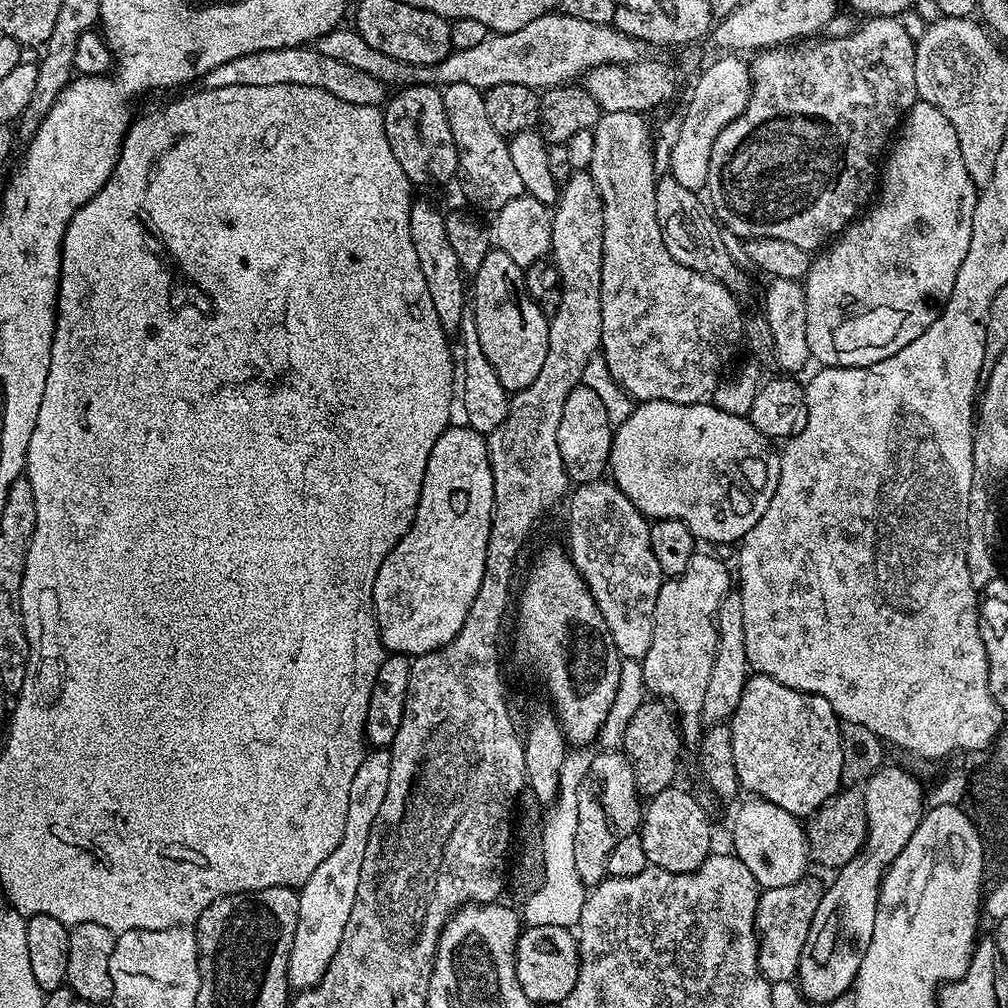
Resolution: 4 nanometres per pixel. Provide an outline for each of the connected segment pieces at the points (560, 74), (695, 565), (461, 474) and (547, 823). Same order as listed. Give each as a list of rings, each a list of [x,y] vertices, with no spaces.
[[[551,12],[540,15],[526,26],[520,27],[514,32],[491,33],[478,45],[466,48],[459,48],[452,51],[447,57],[434,65],[414,65],[404,63],[396,58],[390,58],[378,50],[371,48],[360,37],[355,29],[341,26],[334,31],[327,32],[322,38],[314,42],[315,48],[320,54],[346,62],[347,65],[355,66],[363,70],[371,77],[385,84],[385,87],[395,89],[418,88],[418,86],[434,86],[440,88],[453,85],[454,82],[466,82],[481,90],[487,90],[500,84],[522,84],[535,90],[546,90],[550,87],[559,87],[569,83],[574,77],[576,79],[583,73],[599,65],[606,64],[629,64],[641,57],[642,46],[639,41],[626,35],[620,29],[610,24],[592,23],[586,19],[580,19],[565,12]]]
[[[704,550],[697,551],[690,558],[690,566],[680,576],[665,579],[658,590],[658,602],[654,610],[654,638],[647,654],[644,655],[644,686],[653,697],[667,702],[678,710],[678,720],[682,725],[682,736],[685,741],[695,741],[701,735],[702,702],[706,702],[706,686],[710,683],[710,670],[716,657],[718,639],[718,617],[720,608],[730,595],[734,576],[728,573],[725,561],[715,554],[707,556]]]
[[[450,426],[434,442],[434,450],[430,450],[430,458],[426,462],[426,474],[422,482],[422,494],[416,507],[416,517],[410,526],[410,530],[394,546],[394,550],[382,562],[378,570],[378,578],[374,578],[374,594],[372,595],[372,611],[376,613],[376,622],[380,634],[380,641],[384,643],[385,649],[389,653],[415,658],[433,652],[439,648],[446,647],[451,640],[462,630],[462,622],[466,622],[466,614],[470,614],[470,606],[478,594],[478,590],[484,581],[484,571],[486,570],[486,558],[492,542],[492,507],[494,506],[494,478],[492,477],[492,467],[488,457],[488,441],[482,433],[475,432],[470,427]]]
[[[576,750],[564,761],[560,772],[560,793],[547,809],[542,824],[544,838],[544,881],[533,896],[523,901],[522,920],[528,926],[576,926],[580,923],[582,906],[586,895],[586,886],[578,878],[578,866],[574,864],[574,846],[580,835],[580,784],[588,772],[590,763],[587,751]]]

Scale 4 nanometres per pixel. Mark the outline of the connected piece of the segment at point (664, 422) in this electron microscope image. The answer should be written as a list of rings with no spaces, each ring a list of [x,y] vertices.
[[[646,400],[637,403],[621,424],[615,425],[612,434],[612,449],[610,450],[610,458],[608,459],[608,467],[610,469],[610,480],[616,487],[622,490],[622,494],[626,496],[634,504],[636,509],[644,515],[649,521],[657,520],[681,520],[687,528],[690,529],[692,535],[697,541],[704,542],[709,540],[712,546],[718,544],[735,545],[744,539],[745,534],[753,528],[758,522],[758,518],[762,518],[762,514],[766,514],[766,506],[770,506],[770,498],[774,498],[774,490],[778,490],[778,478],[780,477],[780,452],[771,439],[759,432],[750,422],[748,416],[735,416],[734,414],[726,414],[726,410],[716,407],[711,402],[702,404],[679,404],[678,402],[666,402],[665,400]]]

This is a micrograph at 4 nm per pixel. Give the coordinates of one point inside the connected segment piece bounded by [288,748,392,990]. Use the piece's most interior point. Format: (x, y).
(326, 899)

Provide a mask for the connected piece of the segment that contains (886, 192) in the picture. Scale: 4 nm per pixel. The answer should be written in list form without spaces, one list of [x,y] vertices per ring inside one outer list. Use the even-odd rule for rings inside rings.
[[[917,99],[914,107],[904,117],[887,156],[888,161],[885,164],[883,161],[882,164],[882,175],[878,180],[878,195],[875,197],[874,203],[859,219],[849,224],[839,236],[835,237],[827,250],[821,251],[813,259],[808,275],[802,281],[806,294],[806,342],[810,346],[811,359],[815,363],[817,360],[817,365],[825,368],[874,366],[874,362],[882,362],[886,358],[898,354],[898,350],[902,350],[902,346],[910,346],[910,342],[914,342],[914,338],[918,338],[918,334],[925,332],[943,312],[948,295],[954,290],[954,282],[958,278],[962,258],[966,258],[966,250],[970,250],[978,186],[970,178],[970,174],[966,174],[966,162],[962,162],[962,146],[958,146],[958,134],[954,134],[954,126],[950,126],[950,118],[946,118],[946,114],[942,114],[942,110],[938,110],[938,106],[930,106],[930,102]]]

